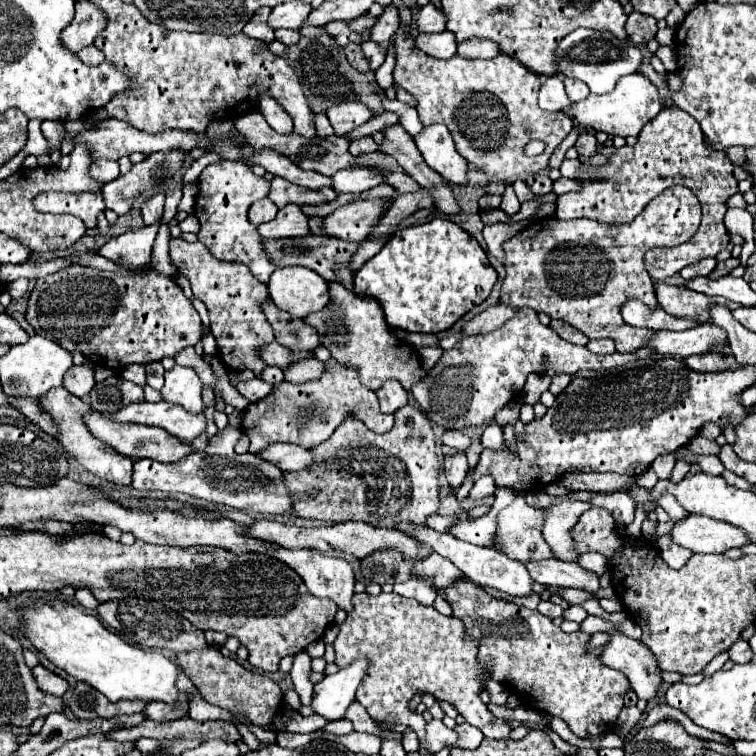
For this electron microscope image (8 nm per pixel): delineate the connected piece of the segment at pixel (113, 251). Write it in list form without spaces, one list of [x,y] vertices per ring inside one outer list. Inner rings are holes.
[[[162,220],[158,224],[146,226],[142,230],[126,232],[122,236],[114,236],[112,240],[108,240],[98,250],[98,254],[108,258],[108,260],[122,260],[130,268],[144,268],[150,264],[152,244],[154,244],[154,238],[158,234],[160,224],[162,224]]]

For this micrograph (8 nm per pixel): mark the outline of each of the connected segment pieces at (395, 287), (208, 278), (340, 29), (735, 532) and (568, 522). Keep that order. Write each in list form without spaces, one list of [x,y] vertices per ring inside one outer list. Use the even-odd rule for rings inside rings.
[[[434,218],[420,226],[410,226],[398,230],[386,246],[370,258],[354,276],[354,294],[362,294],[366,298],[374,298],[382,304],[386,312],[386,322],[394,330],[406,332],[432,332],[438,334],[442,330],[452,328],[466,312],[484,302],[498,280],[496,270],[490,266],[486,252],[478,246],[478,242],[468,236],[458,224],[442,218]]]
[[[172,238],[170,258],[178,268],[178,272],[190,280],[194,296],[200,298],[208,308],[212,322],[210,332],[218,344],[216,356],[226,366],[226,370],[230,372],[252,370],[254,376],[260,376],[268,366],[260,358],[260,346],[274,340],[272,326],[266,322],[260,310],[260,304],[268,298],[266,286],[254,278],[254,274],[246,264],[214,258],[214,254],[206,250],[206,246],[200,240],[188,244],[183,238]]]
[[[344,20],[330,22],[330,24],[326,24],[324,28],[336,38],[336,42],[338,42],[340,46],[346,46],[348,42],[356,42],[356,44],[360,44],[360,42],[368,40],[368,38],[370,38],[370,32],[372,32],[372,30],[364,30],[362,34],[360,34],[360,32],[354,32]]]
[[[690,514],[676,522],[668,538],[698,554],[722,554],[728,548],[740,548],[750,542],[742,536],[742,530],[698,514]]]
[[[562,500],[554,502],[544,510],[544,524],[542,524],[542,536],[550,550],[554,552],[556,558],[566,560],[566,562],[578,562],[580,554],[576,550],[576,544],[570,536],[574,524],[578,522],[580,514],[591,508],[590,502],[580,502],[580,500]]]

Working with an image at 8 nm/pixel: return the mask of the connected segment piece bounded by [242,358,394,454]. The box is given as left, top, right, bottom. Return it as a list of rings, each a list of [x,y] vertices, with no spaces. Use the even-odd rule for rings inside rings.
[[[330,358],[326,362],[326,374],[320,380],[304,384],[280,382],[274,386],[270,396],[250,404],[242,422],[242,432],[246,432],[250,438],[250,454],[260,454],[276,442],[292,442],[304,448],[316,448],[332,436],[336,426],[348,414],[356,416],[378,434],[384,434],[394,426],[394,414],[384,414],[380,410],[376,394],[360,382],[358,370]],[[302,412],[308,412],[310,416],[300,416]]]

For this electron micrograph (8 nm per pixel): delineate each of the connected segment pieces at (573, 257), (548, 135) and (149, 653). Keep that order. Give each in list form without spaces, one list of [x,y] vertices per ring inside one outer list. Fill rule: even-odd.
[[[670,186],[660,192],[644,212],[630,224],[606,226],[592,220],[558,220],[558,218],[538,218],[528,228],[518,232],[514,238],[504,242],[506,252],[506,278],[502,282],[500,302],[514,308],[532,308],[544,312],[550,318],[560,318],[582,330],[588,338],[610,338],[616,344],[616,352],[634,352],[642,348],[656,330],[628,326],[620,314],[628,300],[640,300],[650,310],[656,308],[656,294],[652,278],[644,266],[644,254],[658,246],[676,246],[686,242],[700,224],[700,202],[686,186]]]
[[[400,28],[396,32],[396,68],[394,68],[394,80],[414,96],[416,110],[420,116],[420,122],[424,126],[432,126],[438,122],[444,122],[456,142],[456,150],[462,158],[466,158],[470,164],[486,172],[488,176],[494,176],[498,180],[512,180],[512,178],[524,178],[538,174],[540,170],[548,168],[548,160],[552,152],[558,148],[558,144],[572,132],[572,122],[560,114],[560,112],[544,112],[538,108],[538,90],[542,86],[542,78],[526,70],[518,60],[498,54],[490,60],[466,60],[462,56],[452,56],[448,60],[438,60],[428,54],[424,54],[412,38],[404,36],[404,30]],[[530,140],[542,140],[546,142],[546,150],[540,156],[528,158],[524,156],[524,146]]]
[[[68,602],[30,604],[22,610],[24,634],[32,646],[46,654],[50,662],[66,670],[80,682],[88,682],[102,692],[110,702],[118,700],[142,700],[142,702],[164,702],[178,706],[176,678],[178,666],[158,650],[140,650],[126,644],[118,634],[108,632],[102,622],[84,614],[82,608]]]

